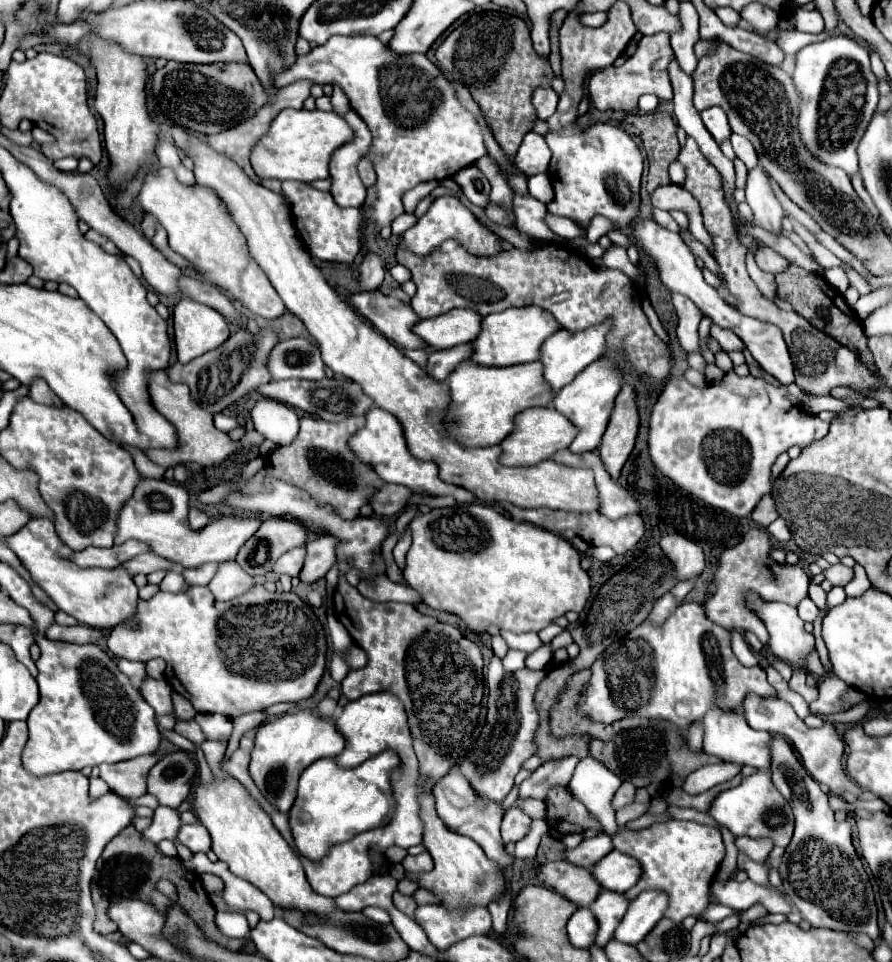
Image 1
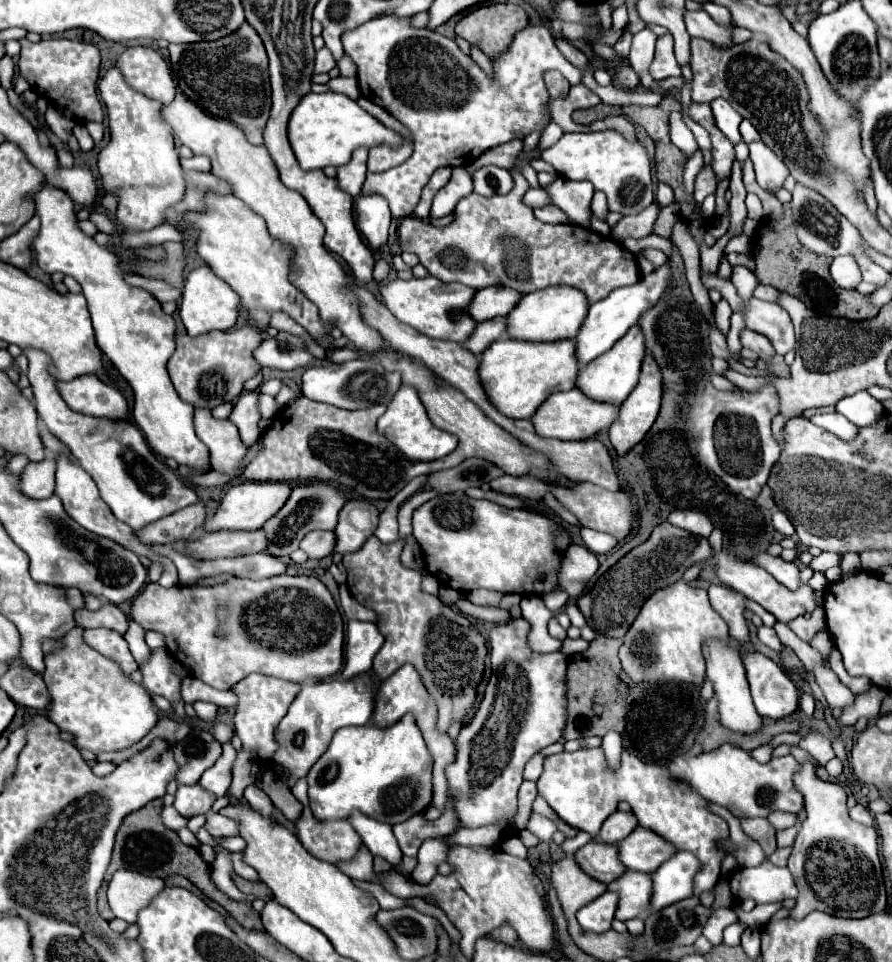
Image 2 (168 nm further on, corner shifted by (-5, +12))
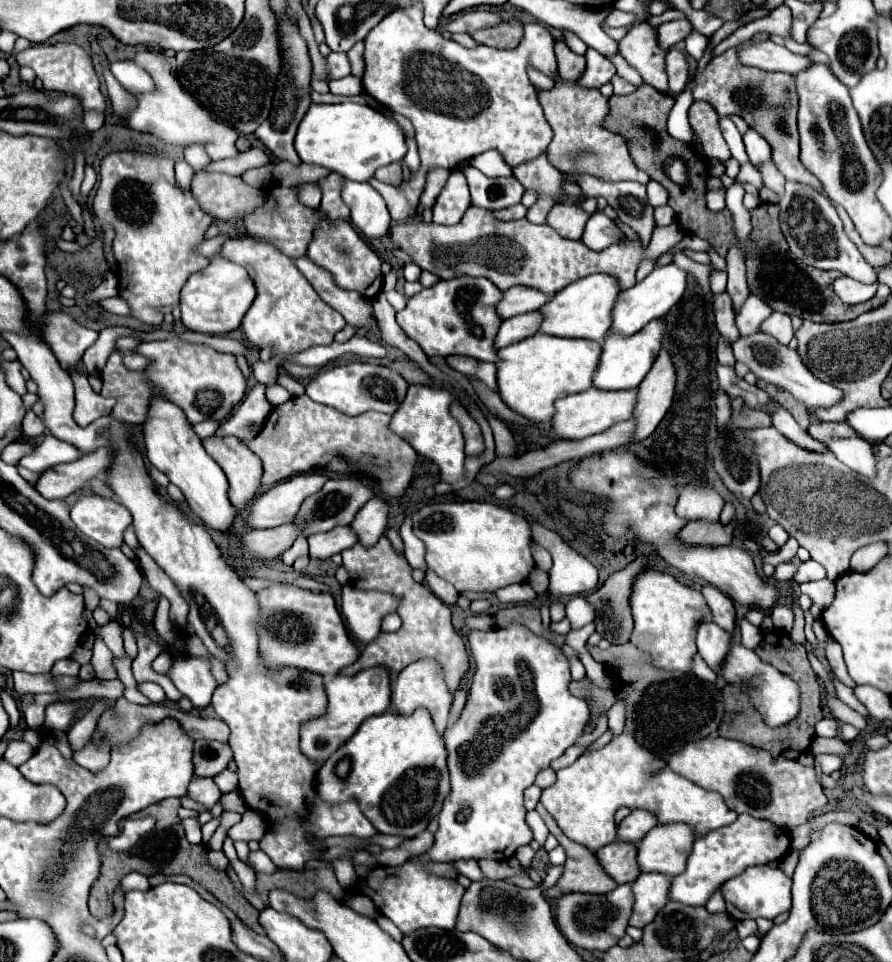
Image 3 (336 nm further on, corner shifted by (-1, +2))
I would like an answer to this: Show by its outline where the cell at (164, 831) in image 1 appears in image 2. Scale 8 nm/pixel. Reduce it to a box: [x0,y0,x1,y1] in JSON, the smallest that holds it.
[174,784,216,818]

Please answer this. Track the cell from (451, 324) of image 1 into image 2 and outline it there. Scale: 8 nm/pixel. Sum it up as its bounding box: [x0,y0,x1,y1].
[470,286,524,322]

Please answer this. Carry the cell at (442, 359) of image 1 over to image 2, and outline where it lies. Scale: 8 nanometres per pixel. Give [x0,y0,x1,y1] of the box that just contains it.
[464,318,506,354]

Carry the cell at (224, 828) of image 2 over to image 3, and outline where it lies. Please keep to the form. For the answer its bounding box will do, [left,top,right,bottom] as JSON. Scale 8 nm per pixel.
[228,810,262,842]

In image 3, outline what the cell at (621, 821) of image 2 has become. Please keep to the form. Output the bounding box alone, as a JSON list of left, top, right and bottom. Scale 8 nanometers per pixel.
[616,810,656,844]

